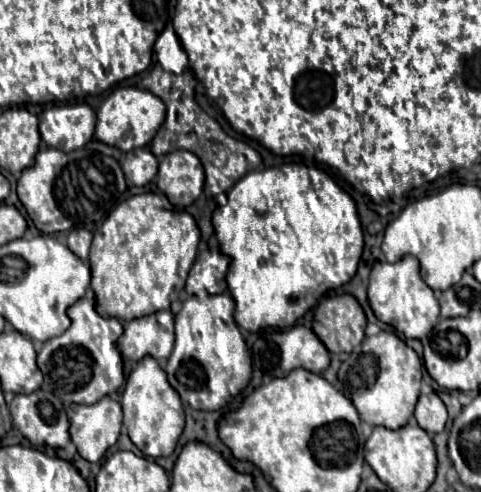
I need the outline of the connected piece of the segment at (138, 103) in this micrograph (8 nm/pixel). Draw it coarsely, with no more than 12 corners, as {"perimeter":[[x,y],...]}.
{"perimeter":[[113,90],[95,138],[123,152],[147,146],[165,104],[149,90]]}

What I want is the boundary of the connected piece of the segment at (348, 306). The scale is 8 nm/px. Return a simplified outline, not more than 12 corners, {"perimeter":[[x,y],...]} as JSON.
{"perimeter":[[349,294],[327,296],[313,332],[329,352],[351,352],[365,312]]}

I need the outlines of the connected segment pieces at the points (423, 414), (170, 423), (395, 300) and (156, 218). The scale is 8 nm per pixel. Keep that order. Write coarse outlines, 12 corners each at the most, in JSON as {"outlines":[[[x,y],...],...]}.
{"outlines":[[[437,394],[419,396],[415,420],[431,436],[443,432],[447,410]],[[155,358],[129,374],[123,426],[145,456],[173,454],[181,398]],[[413,256],[375,262],[369,304],[405,338],[427,336],[439,302]],[[163,194],[95,230],[103,316],[169,310],[197,256],[193,216]]]}

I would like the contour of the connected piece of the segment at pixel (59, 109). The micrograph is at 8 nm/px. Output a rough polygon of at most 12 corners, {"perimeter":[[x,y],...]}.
{"perimeter":[[63,104],[41,114],[47,146],[73,152],[93,138],[95,112]]}

